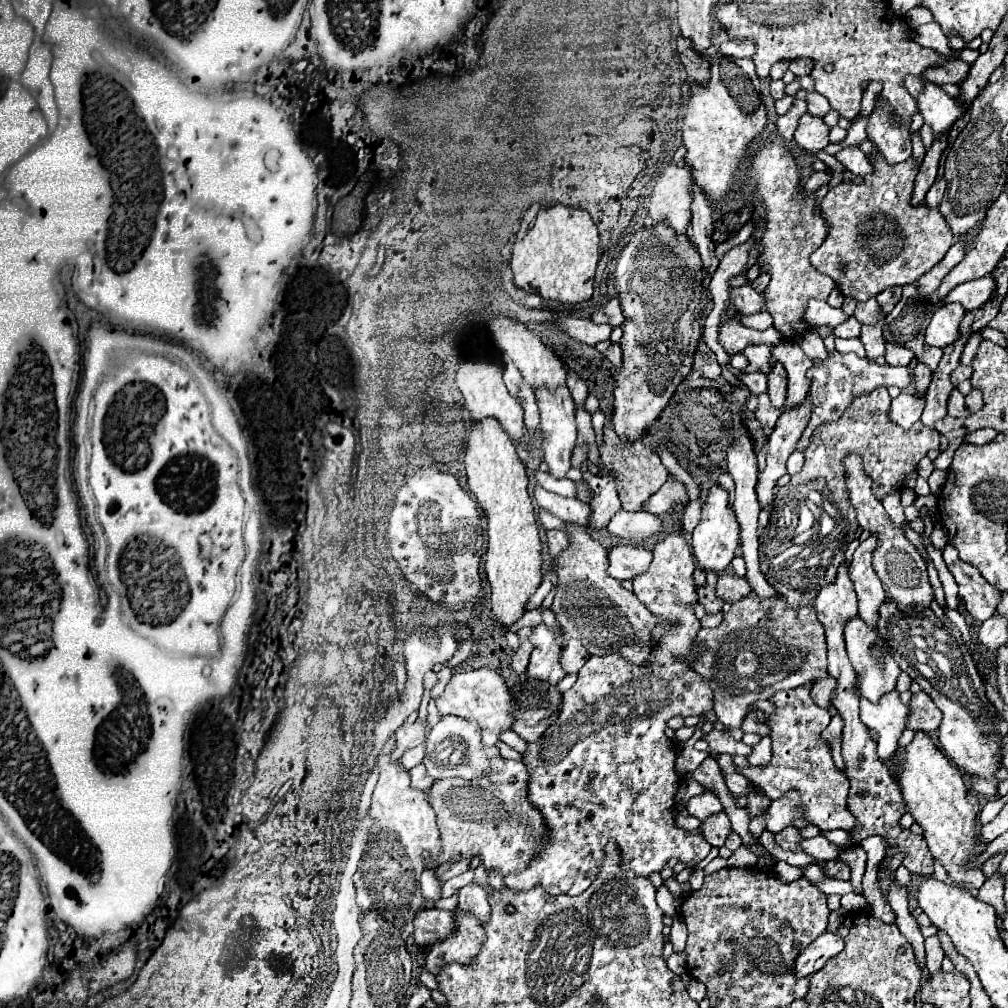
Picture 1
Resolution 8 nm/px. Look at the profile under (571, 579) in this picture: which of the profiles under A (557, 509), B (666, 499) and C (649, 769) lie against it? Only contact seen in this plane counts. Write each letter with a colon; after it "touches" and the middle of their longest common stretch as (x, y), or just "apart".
A: touches (577, 523)
B: apart
C: touches (652, 633)

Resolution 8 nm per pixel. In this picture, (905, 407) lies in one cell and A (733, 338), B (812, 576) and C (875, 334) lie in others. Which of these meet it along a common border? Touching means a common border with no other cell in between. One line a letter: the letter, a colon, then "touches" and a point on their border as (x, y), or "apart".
A: apart
B: touches (896, 423)
C: apart

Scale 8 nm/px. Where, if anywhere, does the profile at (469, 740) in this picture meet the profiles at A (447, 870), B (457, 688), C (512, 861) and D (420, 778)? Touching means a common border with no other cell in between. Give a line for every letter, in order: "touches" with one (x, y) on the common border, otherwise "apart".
A: apart
B: touches (478, 728)
C: touches (459, 777)
D: touches (427, 772)

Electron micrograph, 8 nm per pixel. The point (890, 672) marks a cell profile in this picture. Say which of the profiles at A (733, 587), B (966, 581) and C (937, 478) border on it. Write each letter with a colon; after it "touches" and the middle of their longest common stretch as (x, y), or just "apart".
A: apart
B: apart
C: apart

